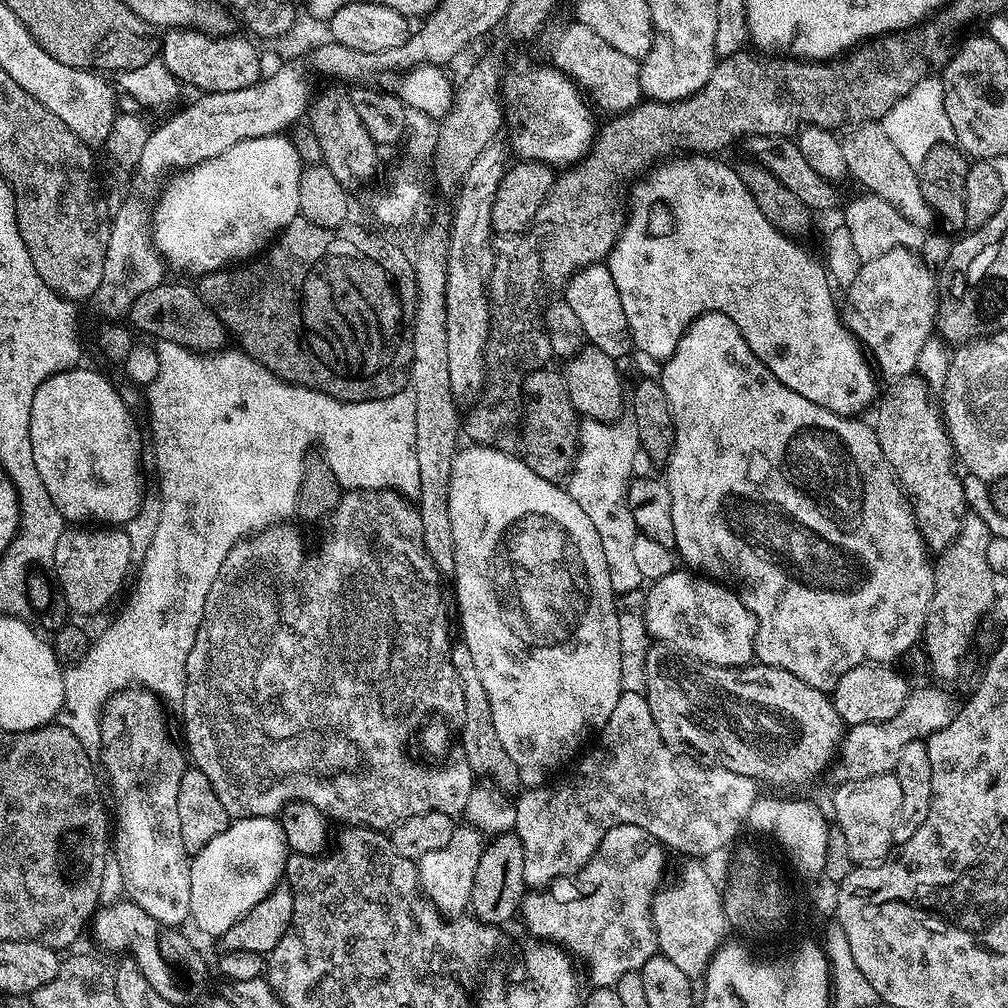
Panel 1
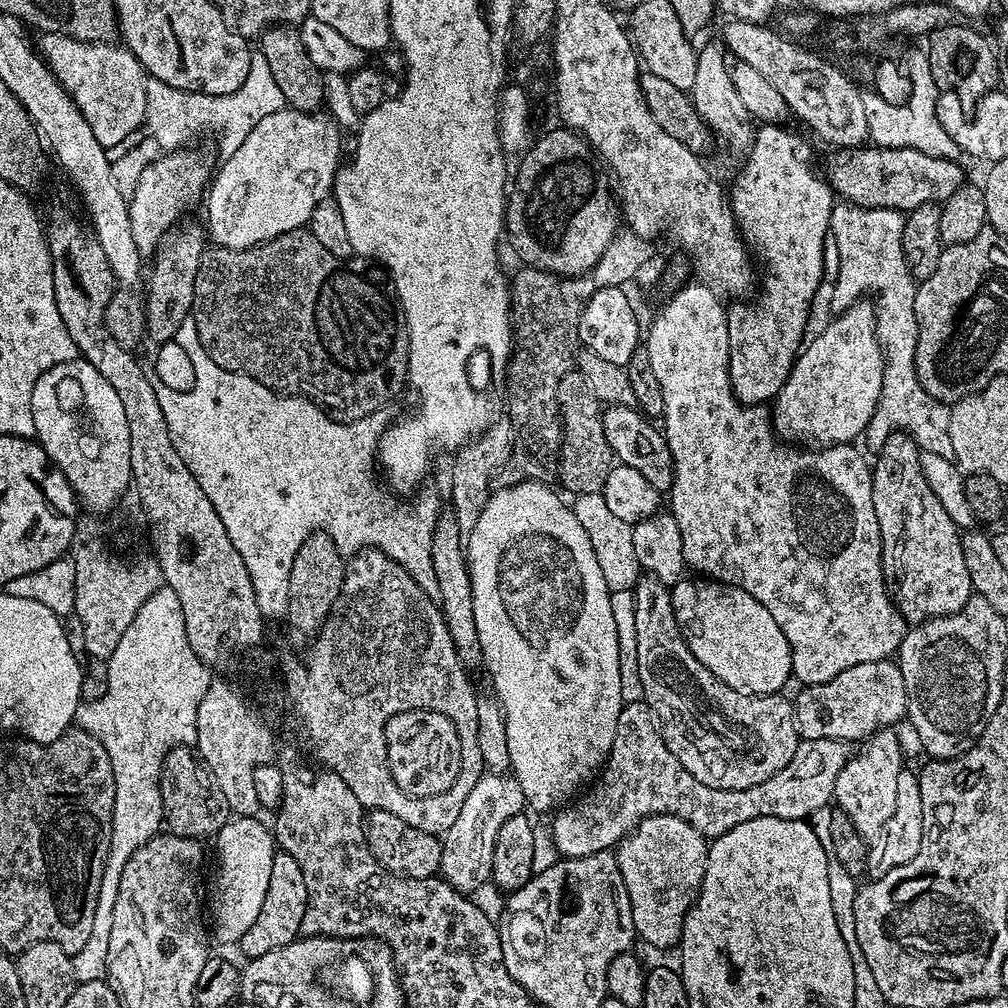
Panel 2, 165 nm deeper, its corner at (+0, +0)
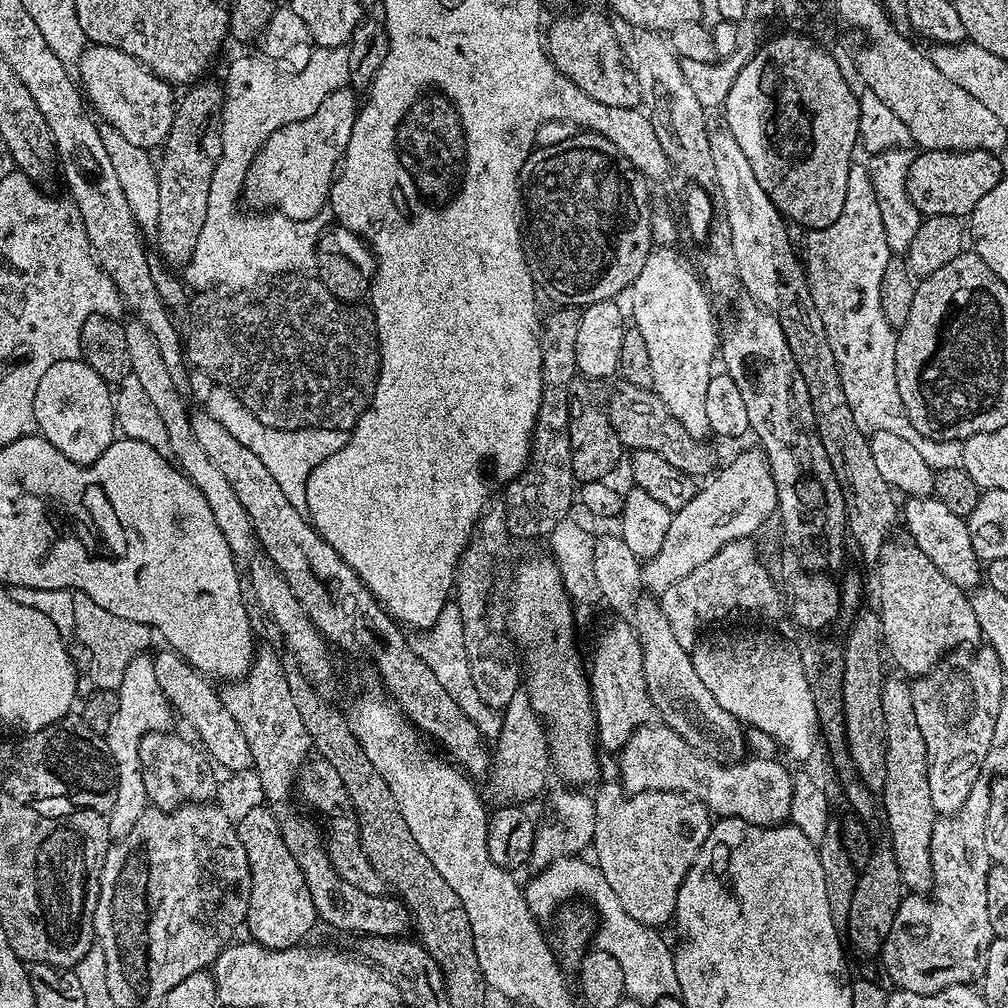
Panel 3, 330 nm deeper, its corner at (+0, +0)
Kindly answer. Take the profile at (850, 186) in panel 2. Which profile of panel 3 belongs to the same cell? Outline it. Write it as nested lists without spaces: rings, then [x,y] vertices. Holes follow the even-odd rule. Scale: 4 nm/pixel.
[[[934,148],[921,151],[919,154],[913,157],[912,165],[908,167],[908,197],[920,211],[921,217],[971,217],[974,206],[978,206],[978,202],[982,202],[982,197],[990,194],[990,190],[994,190],[994,186],[998,186],[998,182],[1005,179],[1006,176],[1004,164],[999,160],[999,155],[996,152],[988,152],[985,148],[966,148],[962,152]]]

